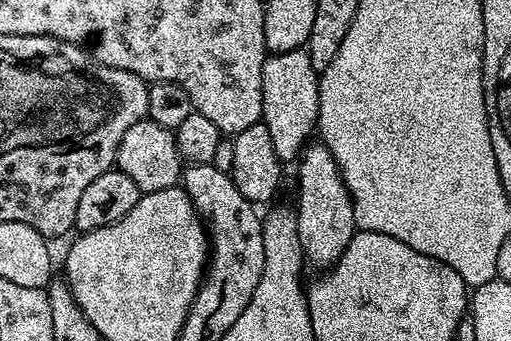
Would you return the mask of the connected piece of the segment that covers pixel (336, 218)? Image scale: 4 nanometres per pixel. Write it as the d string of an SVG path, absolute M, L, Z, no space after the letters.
M322 144L308 145L298 159L298 166L297 232L301 240L303 257L308 263L316 262L317 265L323 266L322 268L327 268L338 262L357 233L351 193L343 183L339 166L328 147Z

